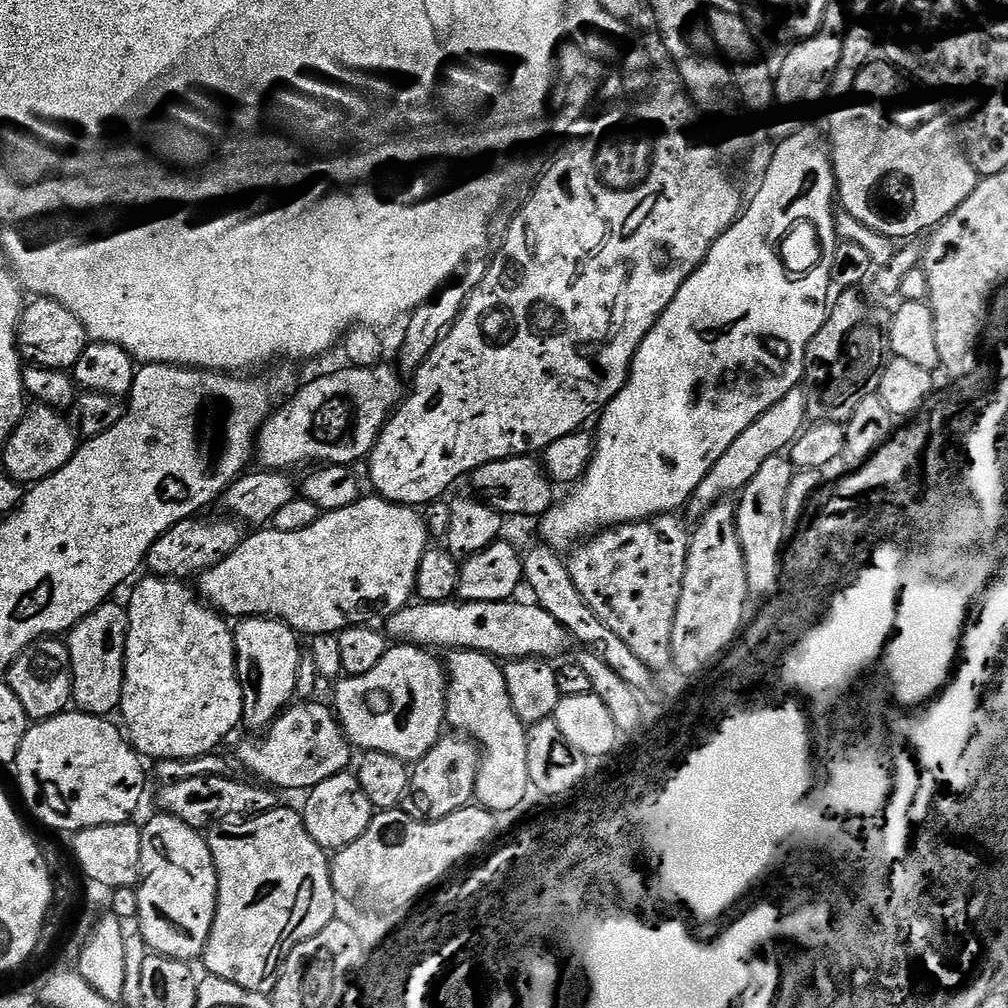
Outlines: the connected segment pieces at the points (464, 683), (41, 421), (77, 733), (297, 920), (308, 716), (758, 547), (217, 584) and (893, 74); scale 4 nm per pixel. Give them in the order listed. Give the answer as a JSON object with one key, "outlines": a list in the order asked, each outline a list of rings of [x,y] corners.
{"outlines":[[[[452,650],[447,656],[447,723],[451,727],[453,724],[461,728],[456,730],[471,738],[482,749],[475,799],[479,807],[489,812],[512,812],[530,793],[530,766],[526,766],[528,728],[520,721],[518,714],[514,714],[504,669],[493,657],[481,652]]],[[[44,404],[29,407],[24,419],[12,432],[12,437],[2,450],[3,471],[13,476],[18,483],[31,486],[62,470],[62,466],[70,462],[70,458],[76,453],[78,447],[77,429],[73,427],[70,420],[68,425],[68,420],[67,415],[55,412],[53,408],[47,408]]],[[[65,710],[58,716],[52,716],[49,720],[42,720],[33,723],[29,727],[28,733],[22,738],[22,746],[16,755],[14,771],[16,771],[16,780],[20,783],[20,792],[24,795],[24,800],[28,803],[28,808],[45,824],[48,828],[57,828],[60,832],[75,834],[81,832],[84,828],[93,828],[94,826],[106,826],[107,824],[126,824],[133,819],[132,815],[140,808],[140,799],[144,796],[144,768],[141,757],[135,748],[128,743],[125,733],[119,727],[112,725],[111,719],[103,716],[91,716],[79,710]]],[[[277,806],[273,812],[263,812],[260,816],[213,827],[206,839],[218,874],[218,902],[202,964],[208,967],[208,976],[234,982],[242,986],[242,990],[271,993],[276,985],[276,973],[288,957],[290,942],[318,934],[325,924],[337,919],[338,897],[332,885],[329,853],[310,838],[303,815],[297,809],[295,812],[284,806]]],[[[300,702],[289,706],[263,733],[262,739],[252,738],[240,748],[240,760],[257,776],[257,781],[280,788],[304,788],[311,790],[318,782],[334,778],[339,772],[349,771],[353,745],[336,718],[331,707],[317,702]]],[[[787,455],[766,458],[766,463],[758,470],[758,474],[754,474],[743,492],[739,493],[740,504],[735,505],[736,529],[746,562],[746,582],[753,597],[771,597],[780,582],[780,561],[786,547],[786,490],[790,490],[793,475],[792,462]]],[[[375,494],[365,495],[357,500],[355,504],[346,506],[342,510],[321,514],[314,522],[314,526],[310,526],[306,530],[279,532],[275,526],[272,526],[267,530],[253,532],[256,532],[253,536],[252,533],[245,535],[243,542],[238,546],[238,550],[234,550],[234,554],[230,554],[230,558],[222,558],[222,562],[218,562],[218,566],[200,573],[198,577],[198,583],[200,583],[200,588],[198,587],[199,595],[225,617],[267,616],[269,620],[283,620],[285,624],[288,624],[304,638],[321,636],[322,634],[339,634],[344,629],[353,626],[372,626],[377,623],[375,620],[386,622],[394,614],[398,614],[398,610],[408,607],[416,591],[418,566],[422,562],[424,553],[430,547],[430,537],[427,526],[424,524],[424,517],[415,507],[406,504],[392,504],[388,500],[380,499]]],[[[887,62],[876,63],[868,63],[854,82],[852,91],[856,104],[848,104],[852,102],[841,103],[844,105],[829,118],[826,140],[832,153],[832,169],[836,175],[836,190],[843,211],[848,212],[854,218],[858,218],[858,222],[862,222],[862,226],[870,226],[870,230],[878,230],[878,234],[886,234],[891,240],[904,242],[909,238],[916,238],[919,232],[925,231],[924,233],[927,233],[929,230],[935,229],[954,209],[962,206],[962,202],[966,202],[966,198],[970,198],[970,194],[975,190],[978,183],[978,174],[974,170],[974,166],[970,166],[968,155],[964,152],[958,139],[958,133],[949,113],[939,103],[936,103],[937,105],[931,104],[928,100],[915,100],[914,97],[907,96],[904,93],[905,77]]]]}

